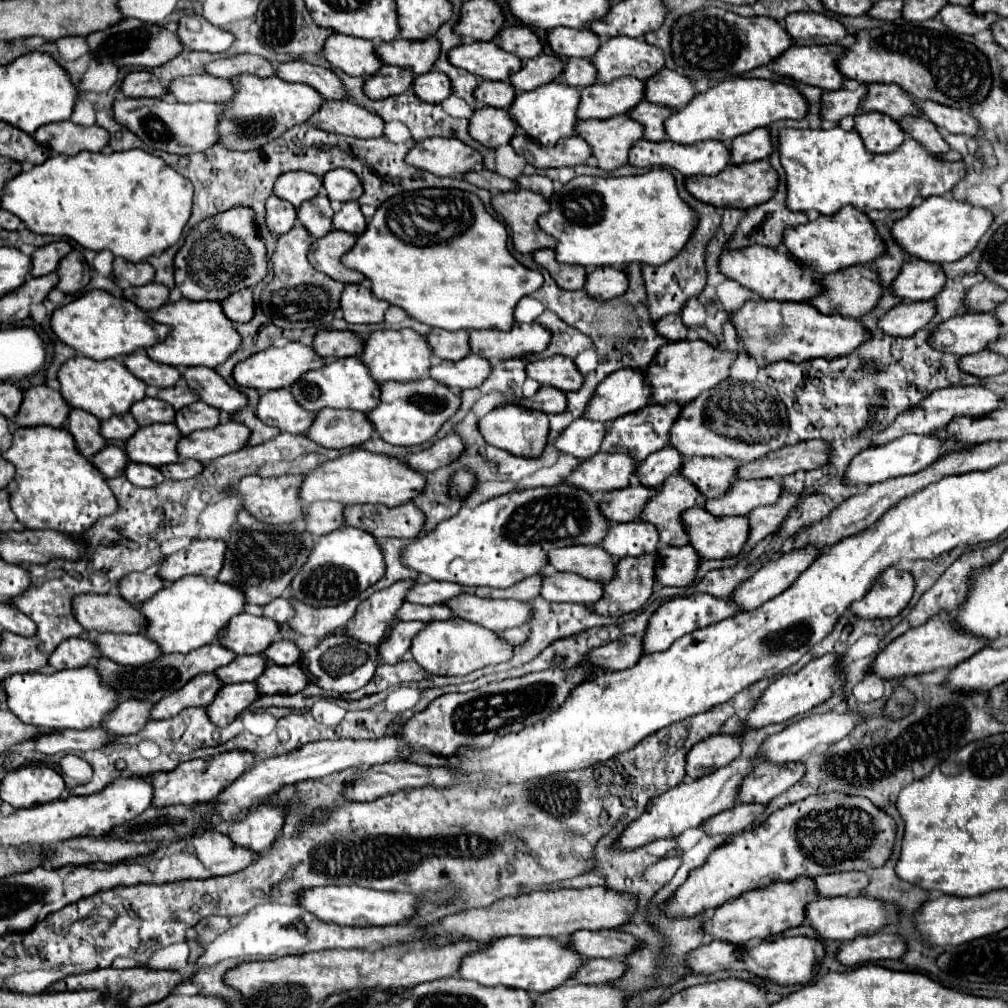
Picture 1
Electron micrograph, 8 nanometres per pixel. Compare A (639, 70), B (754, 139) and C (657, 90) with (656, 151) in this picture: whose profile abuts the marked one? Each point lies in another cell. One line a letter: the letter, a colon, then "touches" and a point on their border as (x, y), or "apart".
A: apart
B: touches (729, 152)
C: apart

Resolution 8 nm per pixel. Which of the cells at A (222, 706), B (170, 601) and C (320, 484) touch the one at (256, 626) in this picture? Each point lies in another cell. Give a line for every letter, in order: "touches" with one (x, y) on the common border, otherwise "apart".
A: apart
B: touches (228, 624)
C: apart

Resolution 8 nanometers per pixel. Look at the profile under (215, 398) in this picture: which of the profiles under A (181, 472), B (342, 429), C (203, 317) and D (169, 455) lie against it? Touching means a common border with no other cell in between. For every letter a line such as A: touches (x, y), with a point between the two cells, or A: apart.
A: apart
B: apart
C: touches (199, 365)
D: apart

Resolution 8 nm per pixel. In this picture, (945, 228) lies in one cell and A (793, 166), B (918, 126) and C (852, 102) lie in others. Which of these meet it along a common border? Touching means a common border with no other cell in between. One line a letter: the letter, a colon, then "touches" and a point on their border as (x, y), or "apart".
A: touches (937, 195)
B: apart
C: apart

